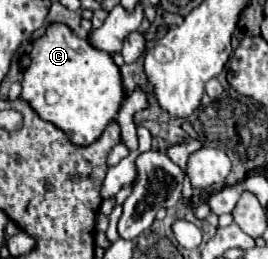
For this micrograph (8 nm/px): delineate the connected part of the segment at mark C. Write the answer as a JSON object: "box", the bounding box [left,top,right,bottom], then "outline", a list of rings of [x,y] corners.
{"box":[22,25,124,145],"outline":[[[50,25],[46,35],[34,41],[30,67],[22,79],[22,99],[44,119],[62,129],[74,145],[90,145],[118,115],[124,99],[120,69],[106,51],[92,47],[66,25]]]}

